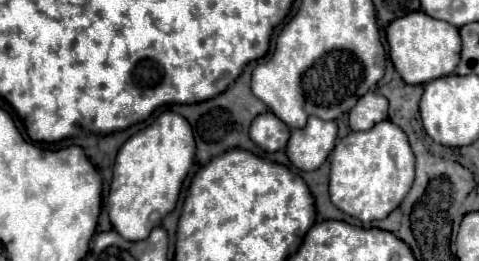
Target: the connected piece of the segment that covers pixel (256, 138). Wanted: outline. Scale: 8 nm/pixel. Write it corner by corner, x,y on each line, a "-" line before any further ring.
273,112
259,114
249,130
251,140
267,152
277,152
285,148
289,134
291,134
289,126
285,126
285,122
281,122

